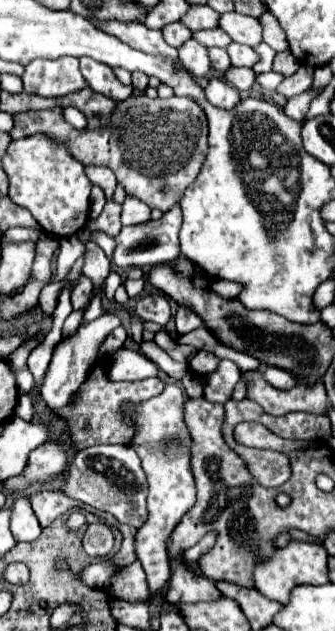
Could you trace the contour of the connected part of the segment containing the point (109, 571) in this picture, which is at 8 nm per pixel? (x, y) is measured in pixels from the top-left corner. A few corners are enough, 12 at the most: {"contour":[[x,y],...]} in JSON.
{"contour":[[111,560],[80,572],[89,587],[102,588],[119,572]]}

